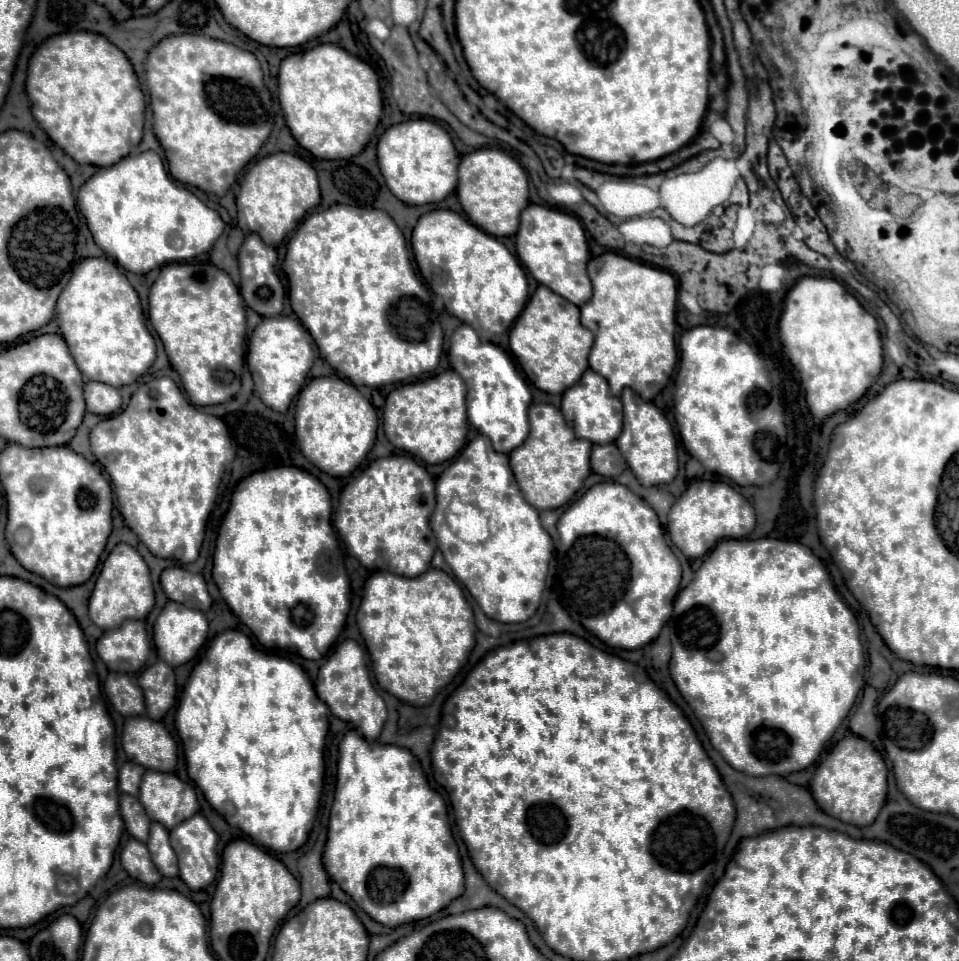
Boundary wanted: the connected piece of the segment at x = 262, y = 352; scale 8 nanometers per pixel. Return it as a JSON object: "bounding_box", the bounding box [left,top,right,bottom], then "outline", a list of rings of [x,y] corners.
{"bounding_box":[246,316,314,412],"outline":[[[272,316],[264,318],[252,332],[248,342],[246,364],[254,380],[254,390],[258,398],[270,406],[272,410],[284,412],[292,398],[300,392],[300,388],[308,380],[310,366],[314,362],[314,350],[308,330],[300,324],[298,318],[292,316]]]}

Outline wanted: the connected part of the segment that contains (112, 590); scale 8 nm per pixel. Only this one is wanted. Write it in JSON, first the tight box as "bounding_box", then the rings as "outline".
{"bounding_box":[88,544,154,630],"outline":[[[116,544],[114,550],[104,560],[96,586],[92,590],[92,596],[88,602],[90,620],[104,630],[118,628],[124,620],[146,618],[152,606],[154,606],[154,590],[152,590],[146,562],[130,544]]]}

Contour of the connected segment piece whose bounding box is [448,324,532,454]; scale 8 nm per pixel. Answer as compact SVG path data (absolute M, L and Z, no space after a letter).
M462 324L450 338L448 360L468 388L468 422L492 440L492 448L496 448L496 452L508 454L520 446L528 436L528 406L532 396L508 352L496 344L482 342L472 326Z

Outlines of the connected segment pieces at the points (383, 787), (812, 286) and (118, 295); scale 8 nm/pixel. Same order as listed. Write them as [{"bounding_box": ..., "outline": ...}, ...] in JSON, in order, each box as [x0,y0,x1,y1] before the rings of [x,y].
[{"bounding_box":[322,730,464,928],"outline":[[[350,730],[342,738],[338,750],[338,780],[322,856],[330,878],[350,894],[372,920],[388,928],[428,918],[446,908],[464,892],[464,872],[448,826],[446,804],[442,796],[428,786],[416,756],[406,748],[368,742],[356,730]]]},{"bounding_box":[778,278,882,420],"outline":[[[800,278],[784,296],[778,332],[786,358],[800,372],[808,410],[820,420],[856,402],[882,370],[876,318],[832,278]]]},{"bounding_box":[56,258,156,388],"outline":[[[84,258],[76,264],[58,298],[56,314],[60,334],[84,380],[100,380],[120,388],[142,376],[156,358],[156,344],[152,334],[146,332],[138,294],[118,264],[110,258]]]}]

